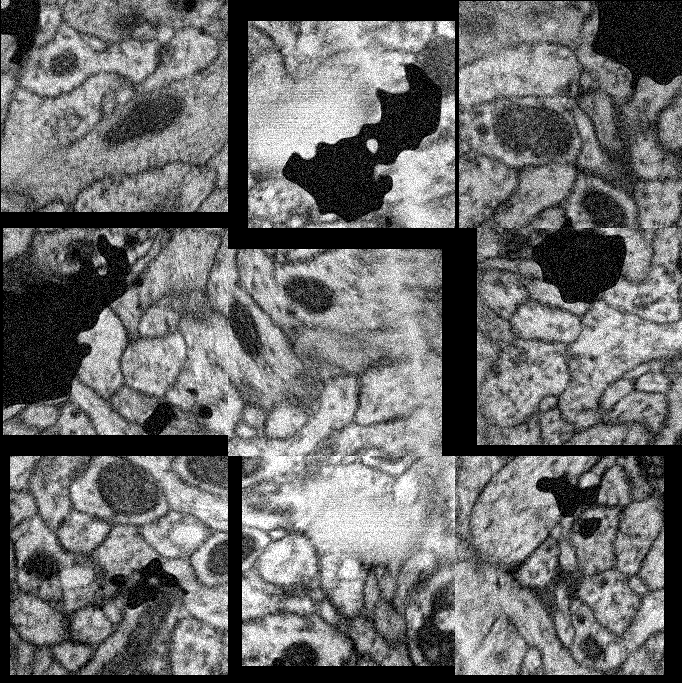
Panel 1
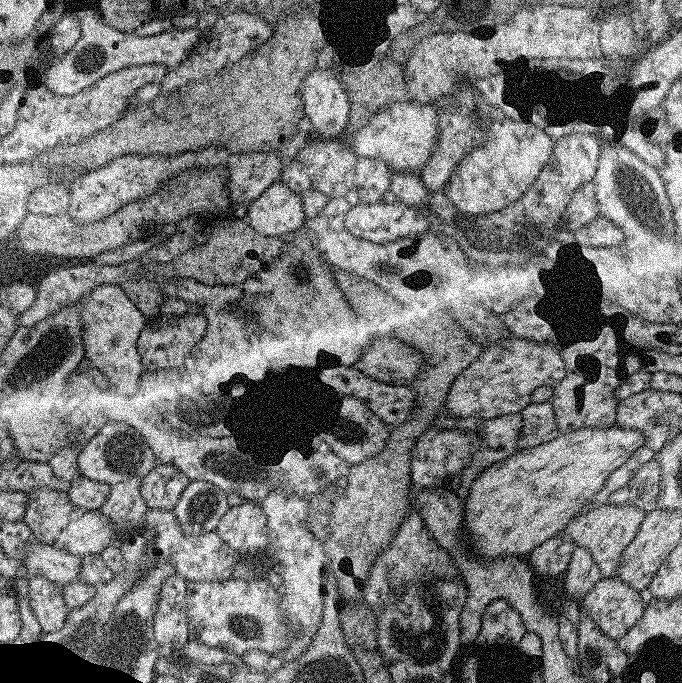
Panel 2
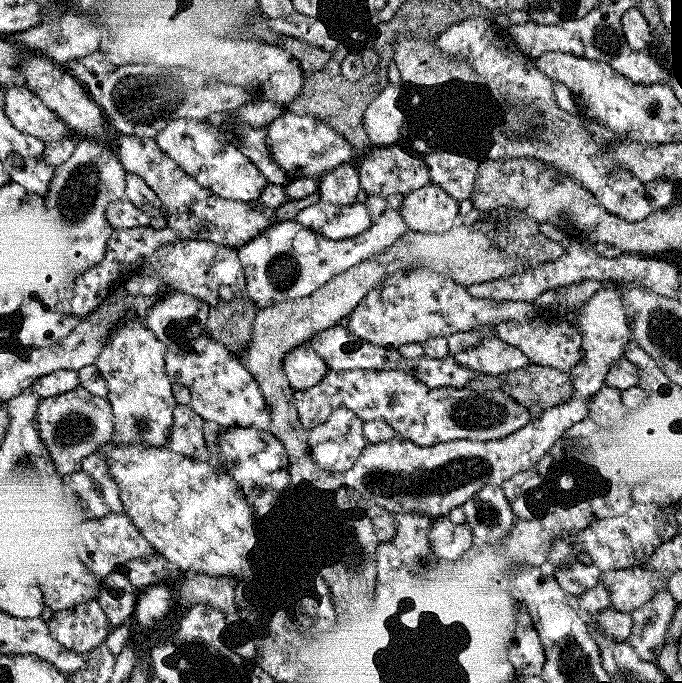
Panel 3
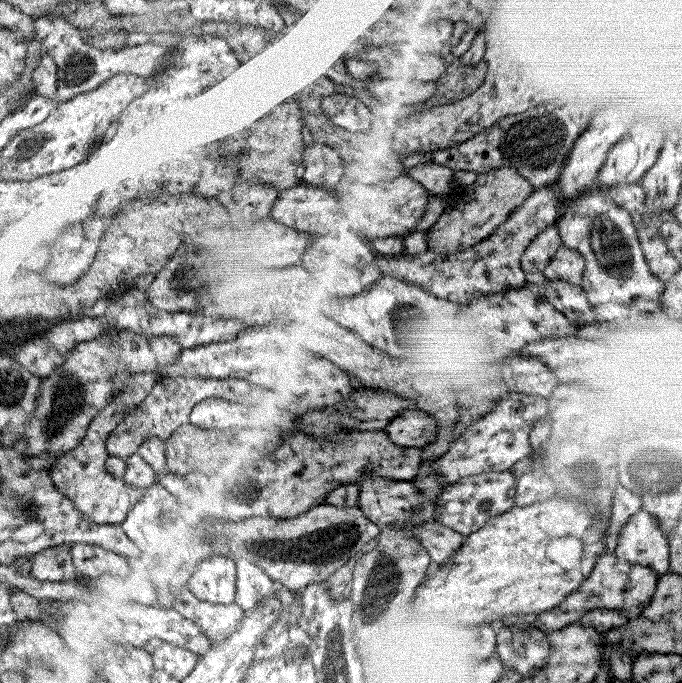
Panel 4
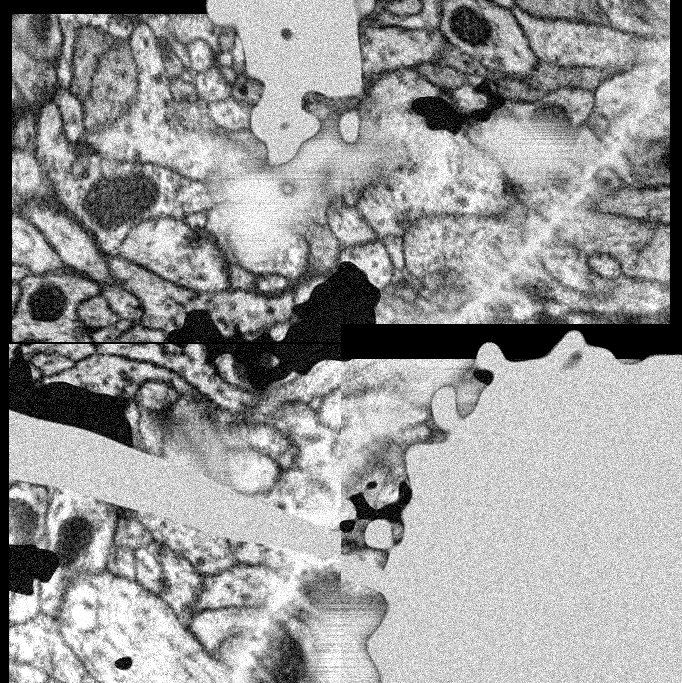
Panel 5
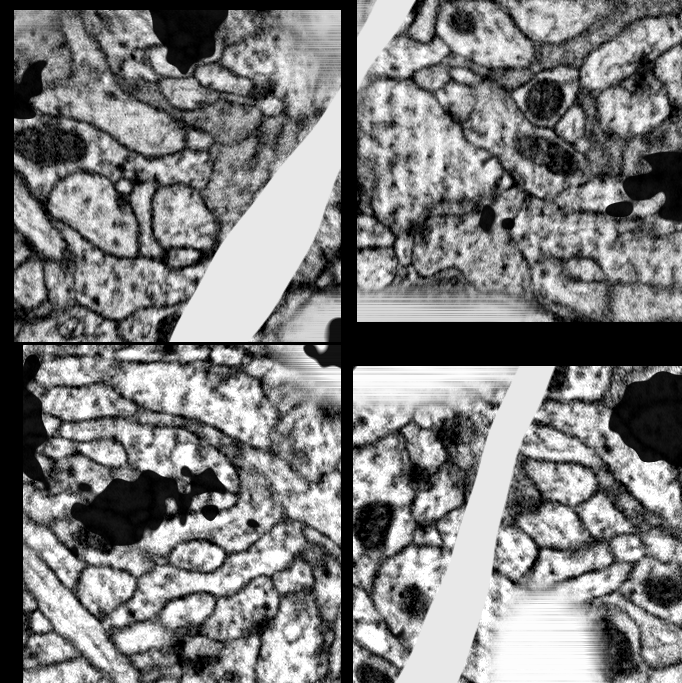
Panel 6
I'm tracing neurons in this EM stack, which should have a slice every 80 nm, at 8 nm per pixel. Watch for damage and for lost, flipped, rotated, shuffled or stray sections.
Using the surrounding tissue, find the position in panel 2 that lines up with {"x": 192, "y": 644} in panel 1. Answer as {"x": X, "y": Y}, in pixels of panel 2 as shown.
{"x": 165, "y": 595}

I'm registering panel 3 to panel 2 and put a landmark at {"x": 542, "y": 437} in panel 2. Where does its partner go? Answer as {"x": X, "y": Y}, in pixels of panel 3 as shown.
{"x": 182, "y": 444}

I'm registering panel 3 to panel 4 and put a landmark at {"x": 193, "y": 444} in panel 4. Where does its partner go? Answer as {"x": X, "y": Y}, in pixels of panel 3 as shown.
{"x": 526, "y": 386}

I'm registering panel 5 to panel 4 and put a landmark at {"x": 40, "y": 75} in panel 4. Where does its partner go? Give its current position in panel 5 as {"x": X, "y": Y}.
{"x": 599, "y": 137}

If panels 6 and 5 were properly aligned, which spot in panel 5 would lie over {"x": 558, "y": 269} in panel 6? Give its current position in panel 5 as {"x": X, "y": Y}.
{"x": 572, "y": 267}

